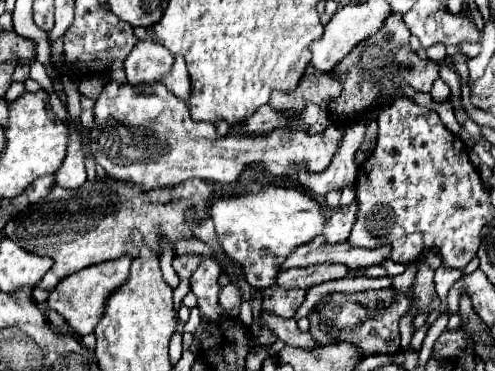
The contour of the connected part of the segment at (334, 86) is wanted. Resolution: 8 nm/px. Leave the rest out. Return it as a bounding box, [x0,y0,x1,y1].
[270,64,342,112]

